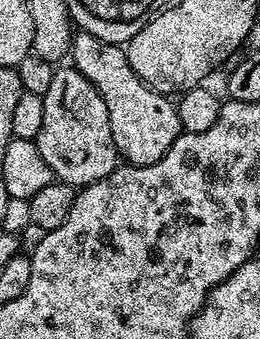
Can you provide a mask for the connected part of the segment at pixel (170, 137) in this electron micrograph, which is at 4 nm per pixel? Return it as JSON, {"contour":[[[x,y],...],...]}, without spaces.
{"contour":[[[79,32],[72,37],[70,61],[101,92],[105,108],[109,108],[109,128],[120,159],[132,166],[157,164],[183,133],[176,103],[168,95],[159,94],[137,77],[127,59],[126,49],[114,42]]]}

